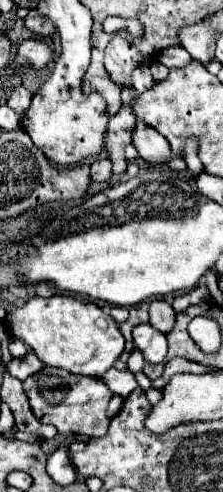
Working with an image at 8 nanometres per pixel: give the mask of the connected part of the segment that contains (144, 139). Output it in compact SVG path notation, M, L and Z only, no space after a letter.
M137 119L137 125L131 131L131 139L139 155L149 163L165 163L171 157L171 147L167 145L167 139L157 131L151 129L145 121Z

